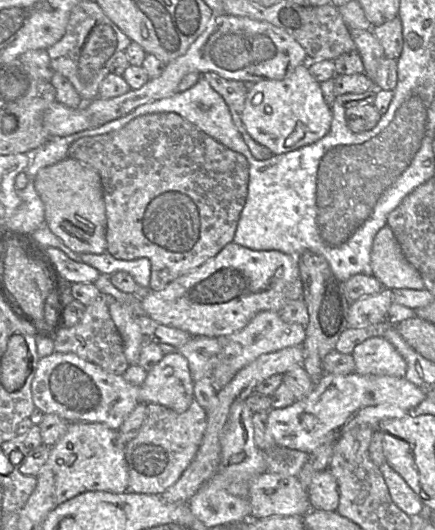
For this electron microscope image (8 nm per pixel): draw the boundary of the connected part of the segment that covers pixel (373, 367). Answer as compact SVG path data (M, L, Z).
M372 337L357 345L352 357L355 373L404 378L407 364L395 347L384 337Z

